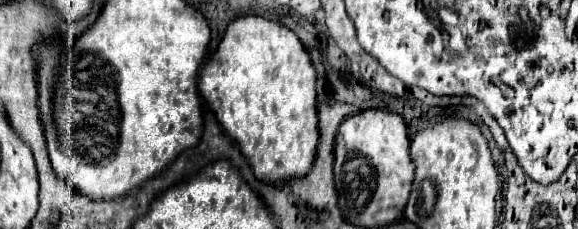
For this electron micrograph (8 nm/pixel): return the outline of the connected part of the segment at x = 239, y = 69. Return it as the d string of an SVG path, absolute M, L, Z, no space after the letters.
M260 16L236 18L216 50L200 72L198 88L208 106L216 112L222 128L238 142L240 152L248 160L260 182L280 184L290 178L302 178L314 164L318 148L318 112L316 112L316 70L298 36L272 20Z

